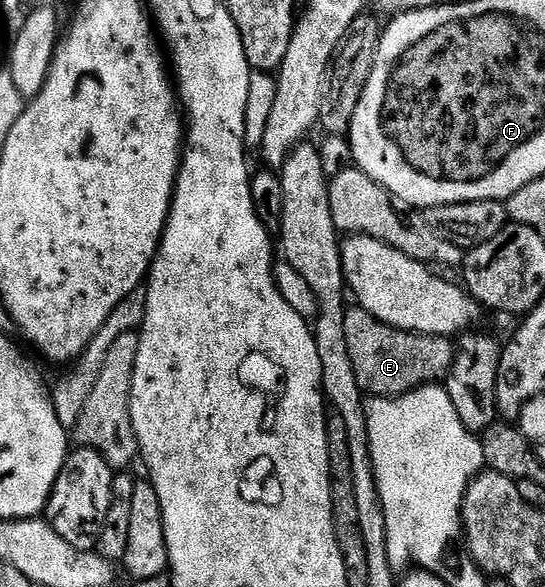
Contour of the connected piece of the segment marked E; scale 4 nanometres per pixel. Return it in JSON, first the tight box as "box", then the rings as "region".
{"box":[343,305,455,399],"region":[[[353,305],[345,312],[343,326],[347,328],[347,350],[351,352],[351,365],[359,377],[362,392],[369,397],[395,399],[418,391],[420,387],[440,384],[453,364],[455,343],[443,335],[420,335],[379,321],[367,309]]]}

